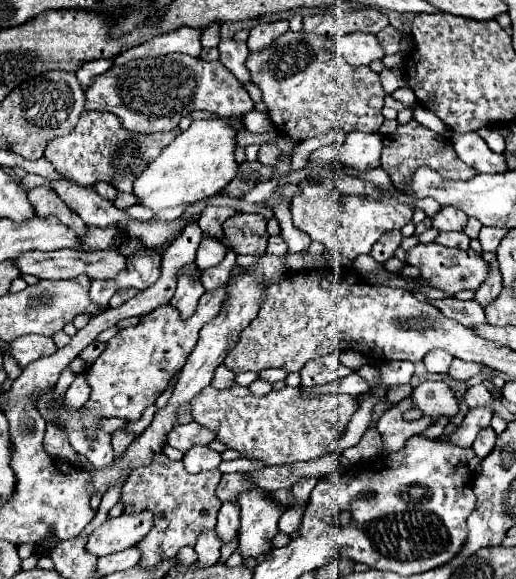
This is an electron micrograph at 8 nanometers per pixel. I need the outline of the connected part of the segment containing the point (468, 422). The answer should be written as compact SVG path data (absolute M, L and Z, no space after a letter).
M479 406L479 408L469 410L463 424L459 426L459 430L451 436L451 442L455 442L457 446L463 446L463 448L469 448L473 444L473 440L477 438L479 430L491 422L491 416L493 416L493 410L489 406Z

